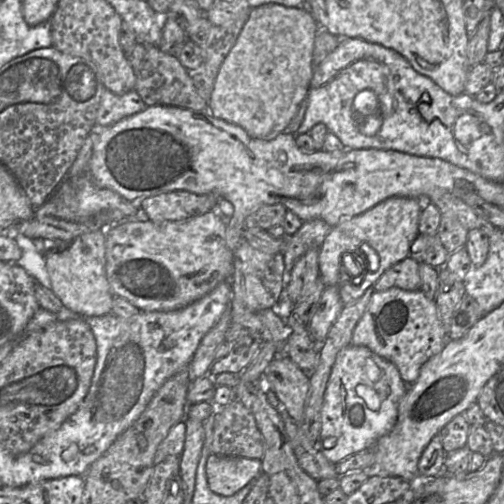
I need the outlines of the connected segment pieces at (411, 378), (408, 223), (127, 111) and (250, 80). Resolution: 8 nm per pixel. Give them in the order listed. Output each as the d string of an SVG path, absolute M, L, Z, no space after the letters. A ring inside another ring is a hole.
M396 287L375 291L351 339L352 345L367 347L393 363L404 383L415 383L422 366L439 354L448 342L437 316L435 300L428 299L421 290L406 291Z
M392 197L366 212L349 217L331 229L319 248L320 277L326 287L338 286L344 306L357 301L365 291L373 286L385 271L409 257L410 247L419 233L419 219L423 210L422 199ZM362 244L368 244L379 257L379 268L367 271L359 284L351 283L343 273L349 256L358 253Z
M105 88L96 123L108 127L128 116L143 111L146 107L135 89L123 95L116 95Z
M277 3L253 8L235 45L222 63L208 101L209 112L216 118L240 126L251 137L272 139L285 132L307 98L315 65L313 52L320 26L304 7L286 7Z

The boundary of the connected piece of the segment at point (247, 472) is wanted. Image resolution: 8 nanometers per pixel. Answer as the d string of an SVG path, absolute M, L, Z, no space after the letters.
M212 453L206 463L209 488L222 496L235 494L262 473L261 459L221 456Z

